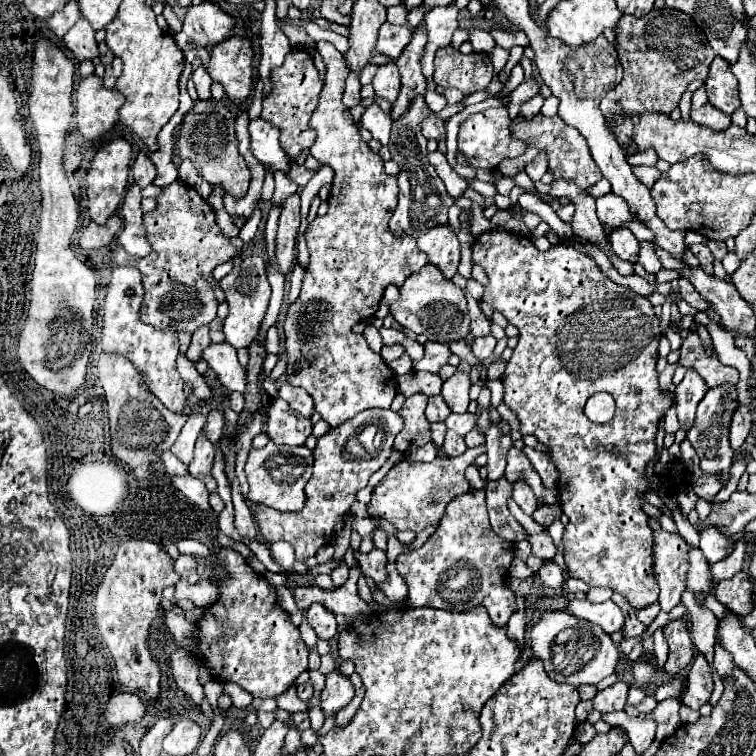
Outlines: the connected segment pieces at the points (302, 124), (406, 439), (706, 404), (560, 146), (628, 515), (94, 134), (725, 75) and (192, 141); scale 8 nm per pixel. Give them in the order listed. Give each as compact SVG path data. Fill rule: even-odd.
M292 49L286 57L286 63L272 71L272 85L272 93L264 99L262 119L280 129L280 145L284 147L284 151L288 151L290 159L296 159L304 149L310 149L312 139L316 139L316 133L308 127L308 119L312 117L312 111L316 111L316 103L324 83L312 63L310 53L304 49Z
M416 393L404 401L402 409L398 411L400 417L404 419L404 429L402 429L402 433L396 435L394 449L406 453L406 451L414 451L430 441L430 423L424 415L426 401L428 401L428 397L422 393Z
M724 383L720 387L712 387L708 389L708 393L704 395L704 399L698 405L698 413L696 413L696 421L694 427L688 431L686 439L692 443L692 447L696 449L698 457L700 457L700 469L702 469L702 477L710 479L710 481L696 481L694 483L694 491L698 497L702 497L704 501L712 501L712 497L724 487L724 483L728 481L728 469L732 465L732 449L728 443L728 427L732 421L732 413L738 407L738 389L732 383Z
M536 115L532 121L524 121L520 117L516 117L512 121L512 133L514 137L522 139L526 143L526 151L520 157L513 159L506 159L498 165L498 171L502 173L502 177L514 177L516 173L524 171L524 167L540 153L540 149L548 151L548 159L550 159L550 171L554 173L554 177L566 177L566 179L572 179L576 181L578 187L582 189L588 189L592 185L596 185L602 175L600 175L600 169L596 167L596 163L592 161L590 153L588 153L588 145L584 141L584 137L570 125L566 125L558 115L556 117L542 117L542 115Z
M494 229L488 231L484 235L480 235L474 243L472 249L472 263L480 265L488 279L490 285L484 289L484 301L490 303L494 309L502 311L504 317L520 331L518 335L518 345L514 349L514 355L510 357L510 361L506 363L506 371L502 375L502 385L504 385L504 403L508 405L508 409L518 417L520 421L520 433L528 433L534 435L538 439L538 443L542 443L546 447L546 453L550 457L550 461L556 465L556 469L560 471L560 481L558 481L558 489L560 489L560 505L562 511L568 515L570 523L568 527L564 527L564 561L566 567L570 571L570 577L582 579L586 581L588 587L608 587L614 593L620 593L622 597L626 597L626 601L634 607L634 609L644 609L652 603L658 601L658 583L656 577L652 573L652 565L654 565L654 557L652 557L652 529L648 527L648 515L640 509L640 505L644 503L640 493L650 489L650 485L644 479L644 467L650 459L654 459L656 455L656 431L658 431L658 423L660 417L664 417L666 409L674 405L674 399L670 393L662 391L658 385L658 373L656 373L656 359L658 359L658 341L662 337L662 329L660 329L660 319L654 315L654 309L650 305L650 301L626 287L616 285L598 265L596 261L582 253L576 251L572 245L564 245L558 243L554 247L550 247L548 251L538 251L534 247L534 243L524 237L524 235L516 235L504 229ZM606 391L614 397L616 401L616 415L614 421L608 421L604 425L596 425L592 423L586 415L584 415L584 403L588 401L588 397L592 397L594 393Z
M90 75L78 83L74 99L76 129L88 141L102 137L118 123L118 109L124 103L120 91L108 91L96 75Z
M716 57L712 63L710 63L710 69L708 69L708 79L706 79L706 93L708 93L708 101L720 109L722 113L726 115L732 115L738 107L740 107L740 99L736 95L736 77L732 75L730 71L730 65Z
M196 101L192 111L184 117L182 125L176 131L176 157L190 159L200 171L202 177L212 185L222 185L228 189L230 195L242 197L250 185L250 169L244 157L238 153L236 147L236 133L234 133L236 117L232 109L224 105L224 101Z

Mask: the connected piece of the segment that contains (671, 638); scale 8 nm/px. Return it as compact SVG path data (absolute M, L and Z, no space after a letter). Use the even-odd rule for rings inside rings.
M676 619L670 621L664 627L664 637L668 641L668 659L666 659L666 673L668 675L678 675L684 671L692 659L694 659L694 643L690 639L688 631L688 621L686 619Z

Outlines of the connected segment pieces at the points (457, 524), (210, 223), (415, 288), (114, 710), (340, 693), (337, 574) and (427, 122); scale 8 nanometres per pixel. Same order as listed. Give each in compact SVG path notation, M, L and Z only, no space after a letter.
M474 491L454 497L440 519L438 531L414 553L400 555L396 569L408 585L406 601L410 607L468 611L484 605L492 623L504 627L516 609L514 591L502 585L512 559L512 543L500 539L488 523L484 491Z
M178 179L164 187L156 201L158 207L144 215L144 227L148 231L152 253L148 257L132 257L118 245L114 249L114 261L116 265L136 267L142 273L146 295L140 315L144 323L156 329L194 333L198 327L210 323L218 309L216 295L208 287L206 279L212 275L216 265L230 261L238 249L226 235L222 235L216 225L214 209L194 187Z
M424 265L418 273L412 273L400 287L400 297L390 305L390 315L416 335L426 335L436 343L452 343L466 339L470 333L470 315L466 309L466 295L450 279L444 279L438 267Z
M120 693L112 697L104 709L104 719L110 725L124 725L124 723L136 723L142 721L146 715L146 701L138 695Z
M332 671L326 675L326 687L320 693L320 709L322 713L336 715L340 709L344 709L354 697L354 687L348 677L344 677L340 671Z
M340 561L340 563L332 569L330 577L332 577L332 581L334 581L334 587L344 585L344 583L346 583L346 577L348 577L348 567L346 567L346 563Z
M428 115L424 121L420 121L420 129L422 135L426 139L446 139L446 131L444 131L444 121L438 115Z

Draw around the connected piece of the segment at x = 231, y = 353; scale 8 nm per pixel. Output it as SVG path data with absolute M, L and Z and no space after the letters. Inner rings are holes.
M212 343L204 349L202 359L210 365L210 369L218 375L218 381L228 391L240 391L246 389L246 371L240 367L236 349L226 343Z

